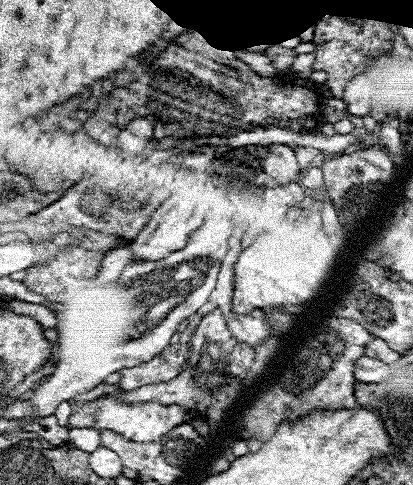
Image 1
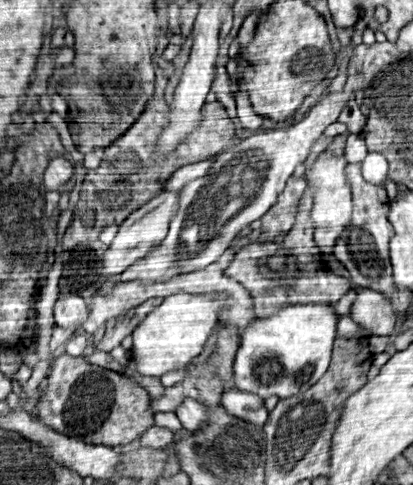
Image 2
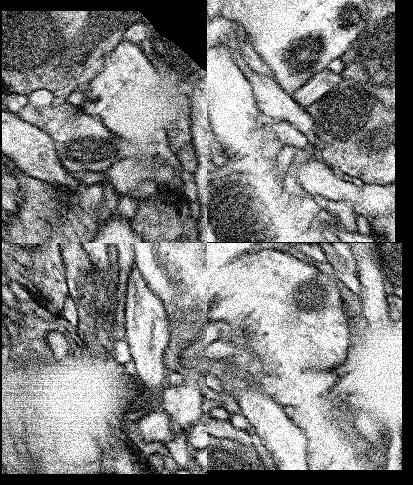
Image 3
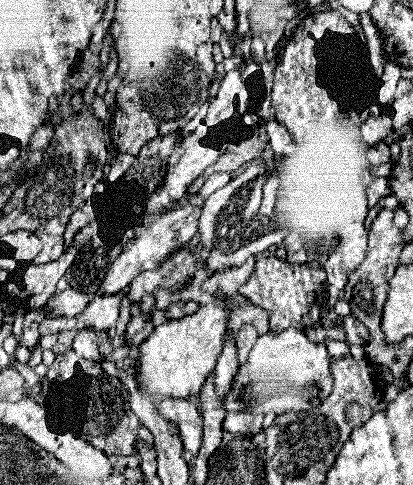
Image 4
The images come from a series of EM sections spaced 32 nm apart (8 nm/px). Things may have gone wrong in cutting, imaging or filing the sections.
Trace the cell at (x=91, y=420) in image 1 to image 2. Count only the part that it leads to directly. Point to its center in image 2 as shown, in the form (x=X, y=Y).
(x=337, y=145)

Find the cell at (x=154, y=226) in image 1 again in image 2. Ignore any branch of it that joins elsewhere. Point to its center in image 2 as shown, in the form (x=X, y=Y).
(x=147, y=228)

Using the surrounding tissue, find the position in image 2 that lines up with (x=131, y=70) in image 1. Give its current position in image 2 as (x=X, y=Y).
(x=1, y=167)

